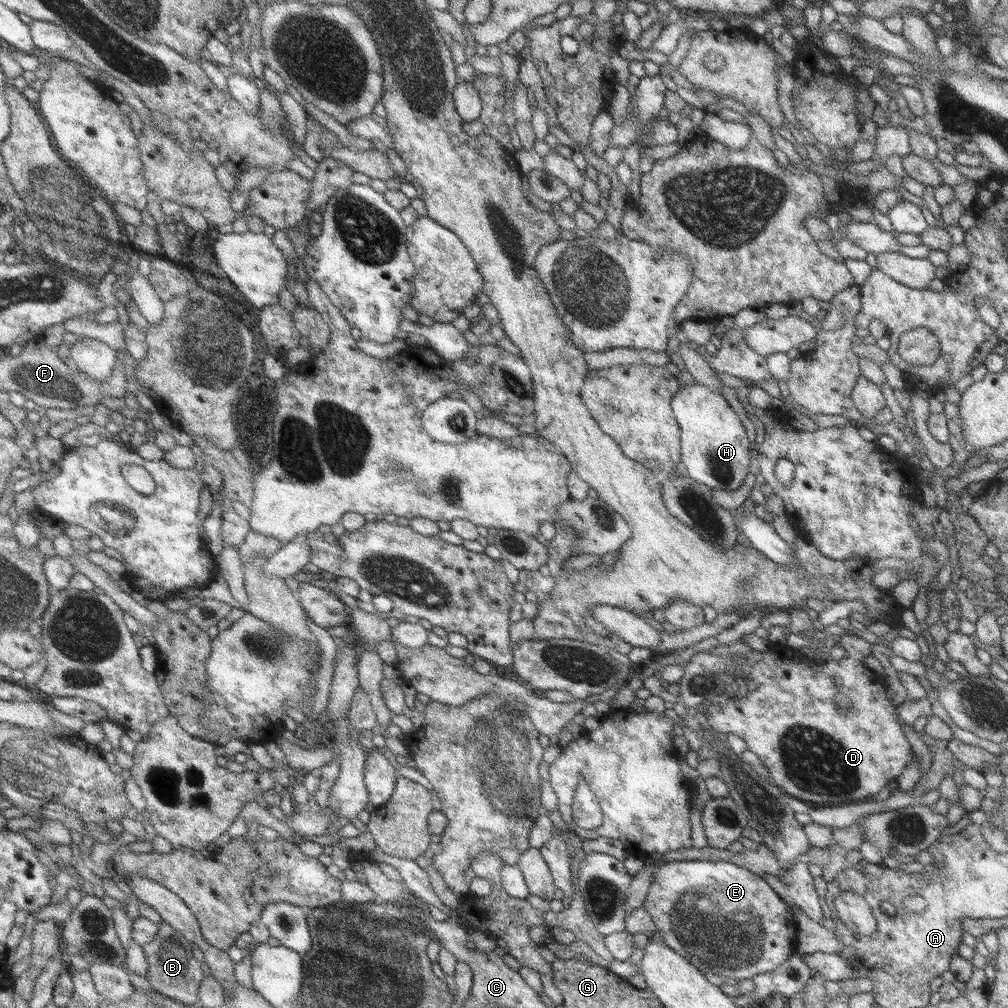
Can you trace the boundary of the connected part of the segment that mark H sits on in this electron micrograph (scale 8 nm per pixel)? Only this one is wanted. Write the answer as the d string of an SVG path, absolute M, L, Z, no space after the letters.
M700 383L680 387L670 406L680 428L680 456L687 476L694 482L714 490L727 490L732 494L742 488L749 473L752 443L738 414L720 393Z

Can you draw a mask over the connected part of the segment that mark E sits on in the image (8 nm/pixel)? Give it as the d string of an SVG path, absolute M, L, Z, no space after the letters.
M676 859L660 864L653 872L643 907L650 913L657 934L664 942L703 973L713 972L724 979L751 979L774 971L784 960L796 954L797 926L789 906L764 876L732 862Z

